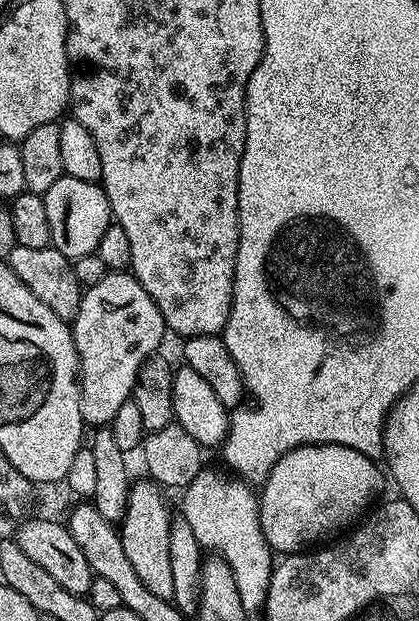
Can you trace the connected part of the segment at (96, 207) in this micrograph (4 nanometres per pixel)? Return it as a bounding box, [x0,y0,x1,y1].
[43,177,111,259]

